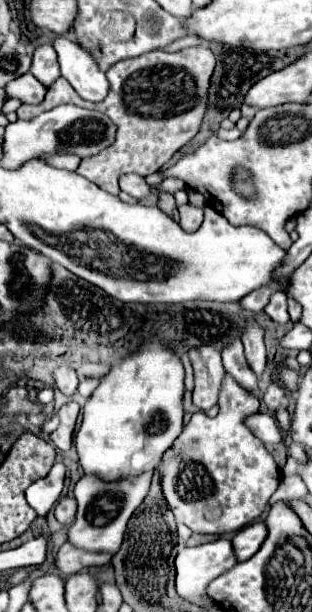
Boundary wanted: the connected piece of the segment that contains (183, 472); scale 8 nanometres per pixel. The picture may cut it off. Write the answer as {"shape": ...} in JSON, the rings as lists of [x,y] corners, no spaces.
{"shape":[[[225,373],[219,407],[219,415],[215,417],[207,417],[203,411],[193,413],[183,427],[183,433],[175,439],[173,447],[165,451],[157,465],[165,499],[175,513],[175,519],[187,525],[177,525],[181,541],[187,541],[192,531],[215,535],[239,531],[263,513],[281,483],[273,455],[243,425],[247,415],[259,411],[259,399],[245,387],[239,387],[235,379]]]}

